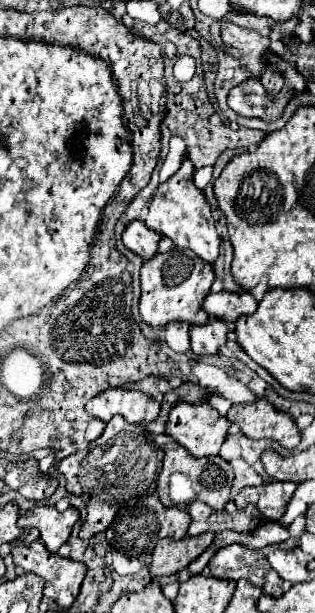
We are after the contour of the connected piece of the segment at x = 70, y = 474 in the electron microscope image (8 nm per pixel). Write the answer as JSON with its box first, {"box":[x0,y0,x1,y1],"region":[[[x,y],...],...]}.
{"box":[57,450,85,496],"region":[[[85,450],[63,458],[57,466],[67,480],[67,492],[75,496],[81,496],[81,458],[85,458]]]}

